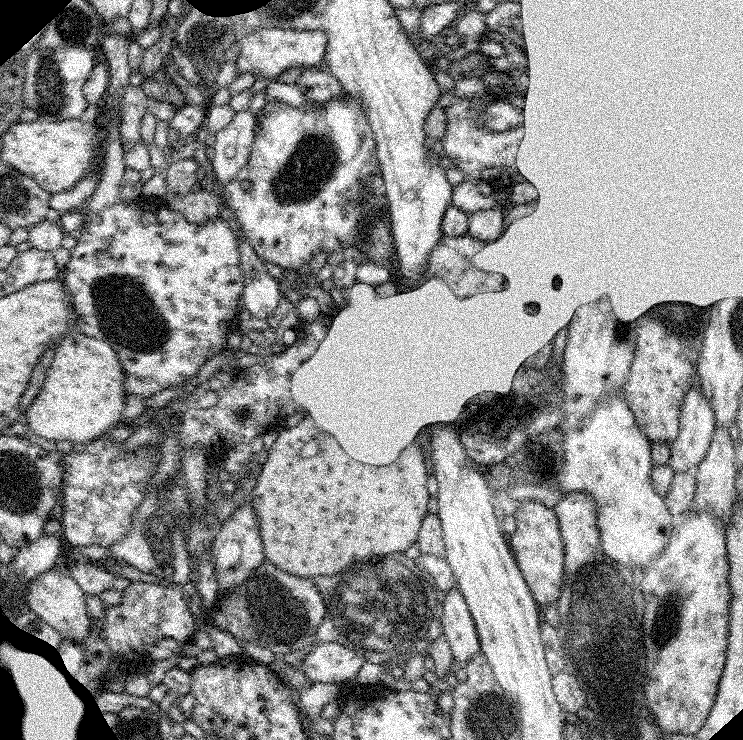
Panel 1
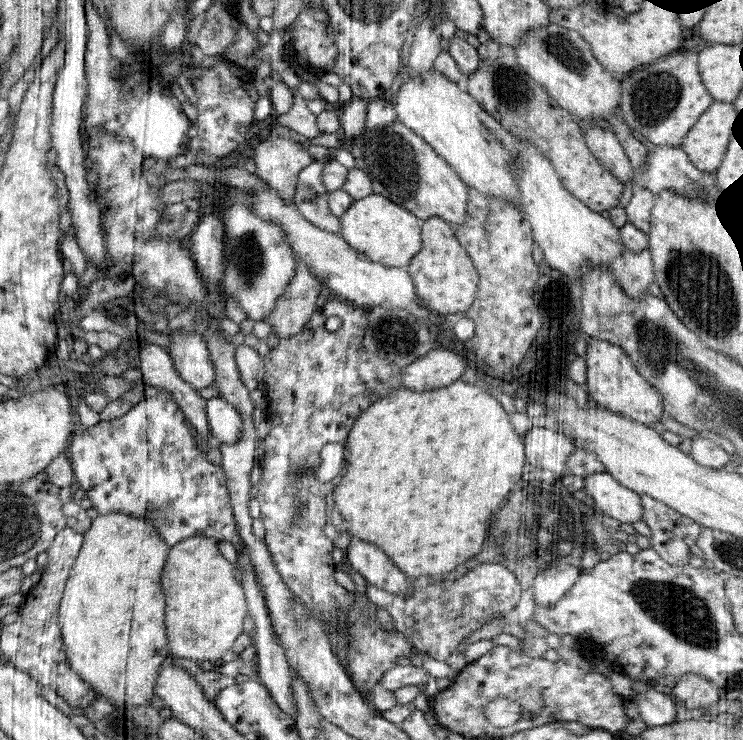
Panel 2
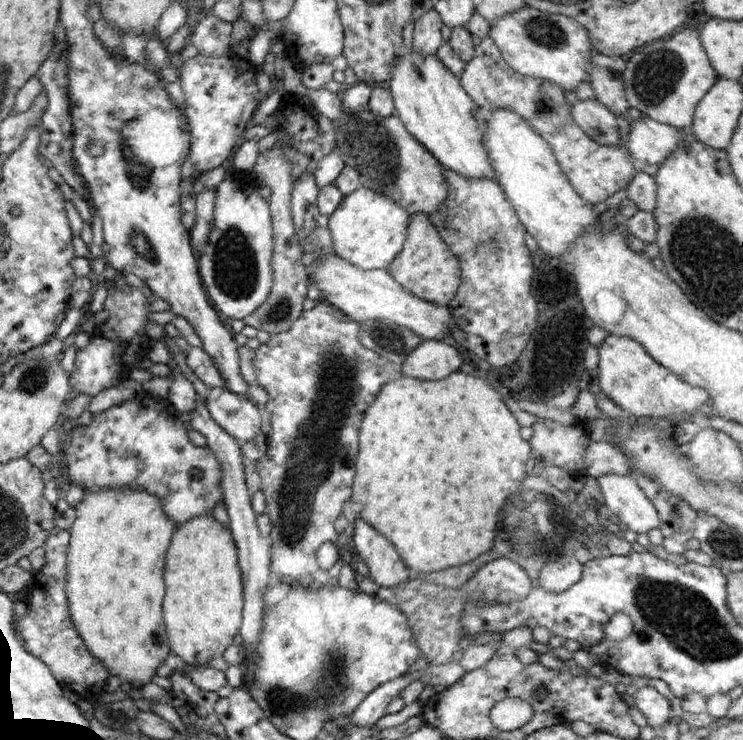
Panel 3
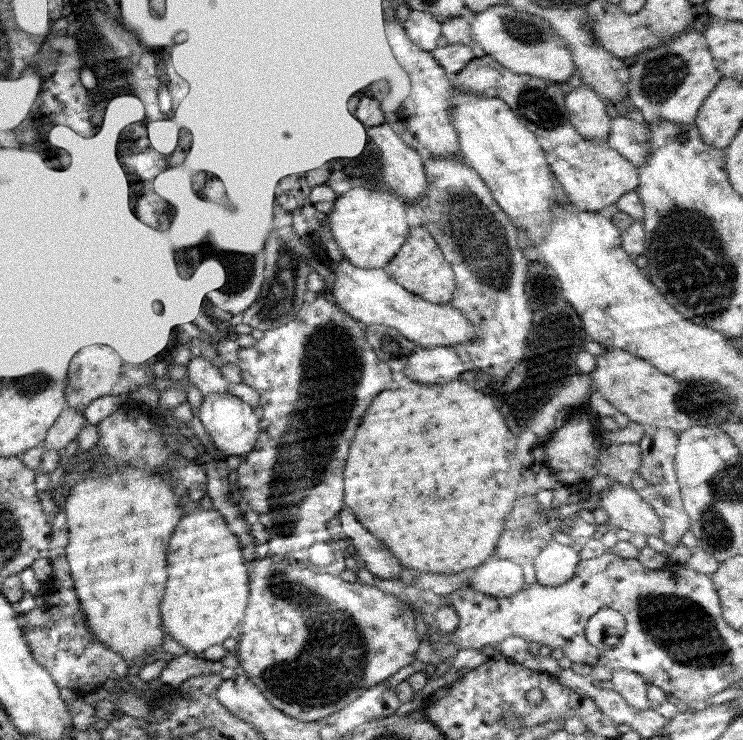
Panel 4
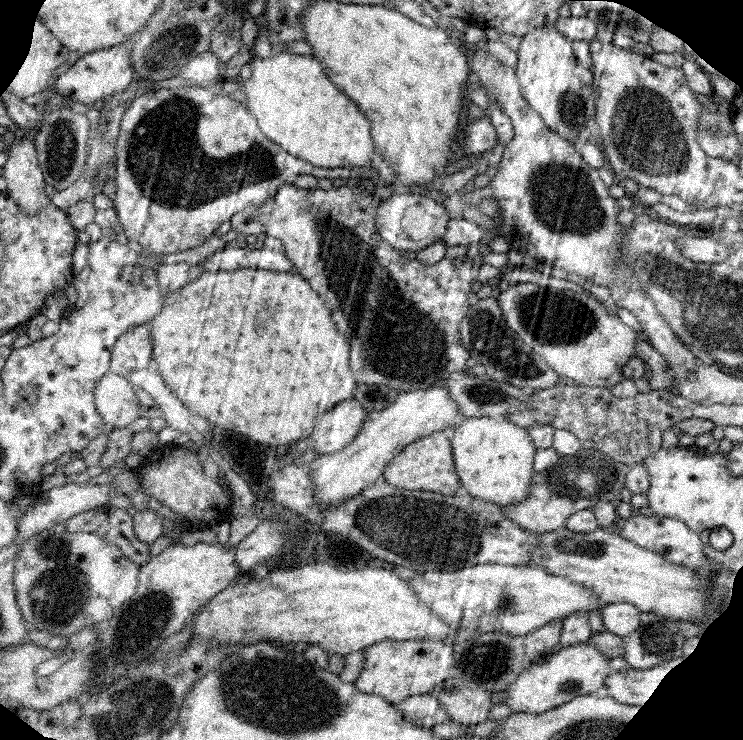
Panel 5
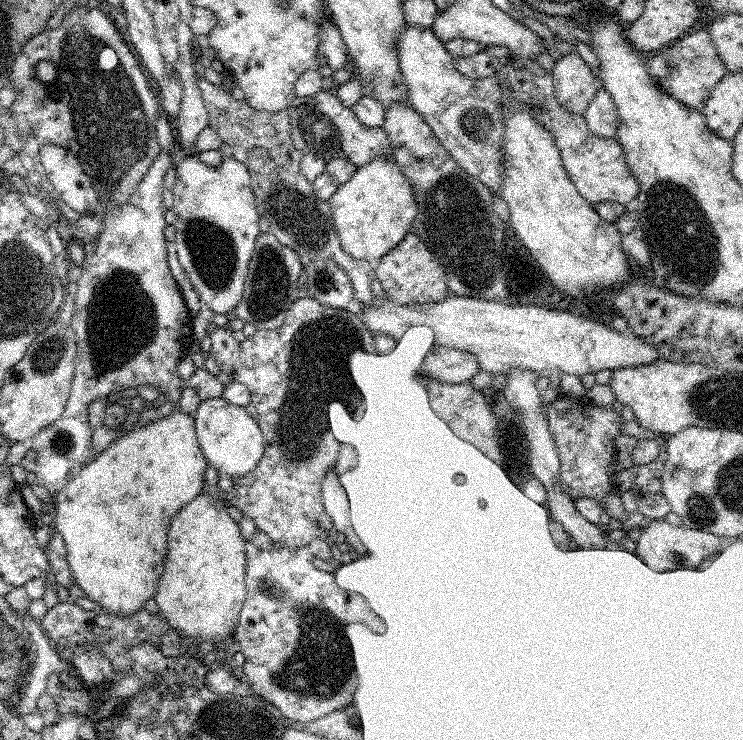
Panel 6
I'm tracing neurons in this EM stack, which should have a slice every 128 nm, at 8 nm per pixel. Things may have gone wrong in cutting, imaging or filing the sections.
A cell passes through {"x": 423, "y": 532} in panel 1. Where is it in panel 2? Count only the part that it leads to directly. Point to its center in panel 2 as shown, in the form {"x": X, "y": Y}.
{"x": 549, "y": 450}

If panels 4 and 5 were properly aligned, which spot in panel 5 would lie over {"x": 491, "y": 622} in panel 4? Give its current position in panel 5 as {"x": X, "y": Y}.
{"x": 98, "y": 314}

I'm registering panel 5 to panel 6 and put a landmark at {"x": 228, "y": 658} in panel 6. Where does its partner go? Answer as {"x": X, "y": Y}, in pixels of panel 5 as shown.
{"x": 227, "y": 82}

